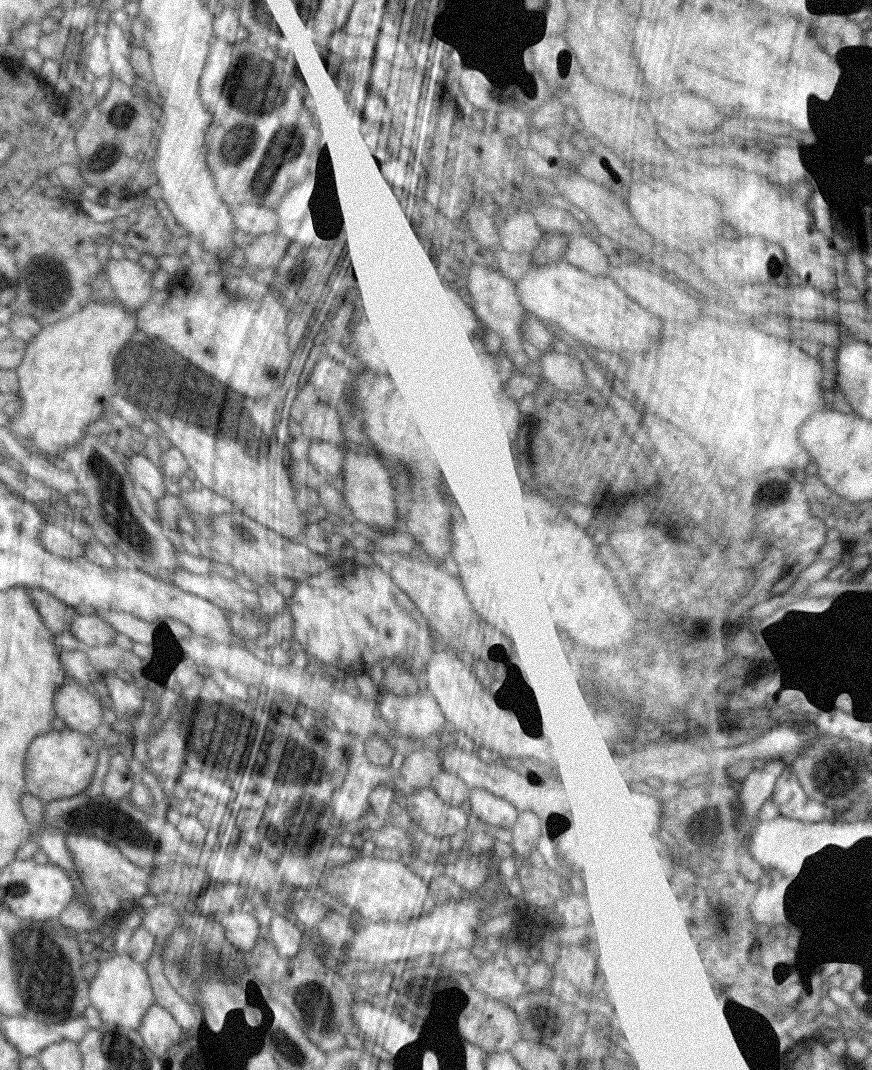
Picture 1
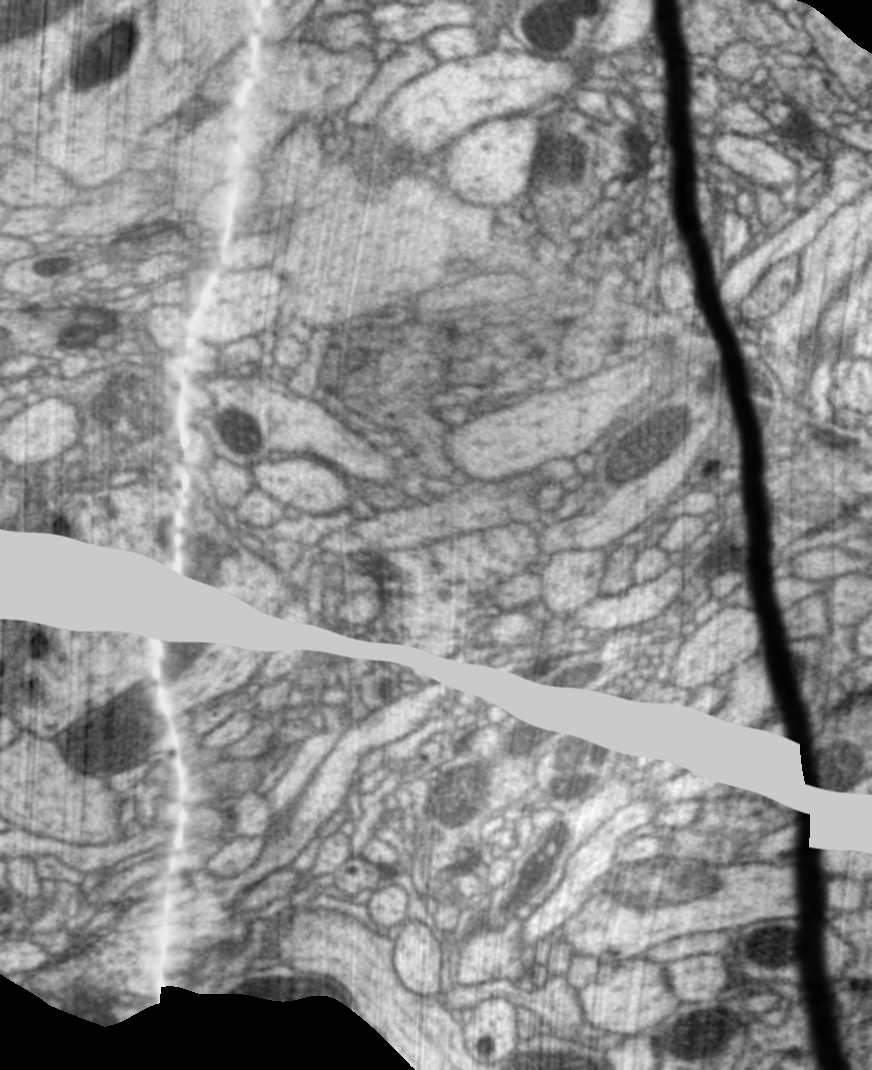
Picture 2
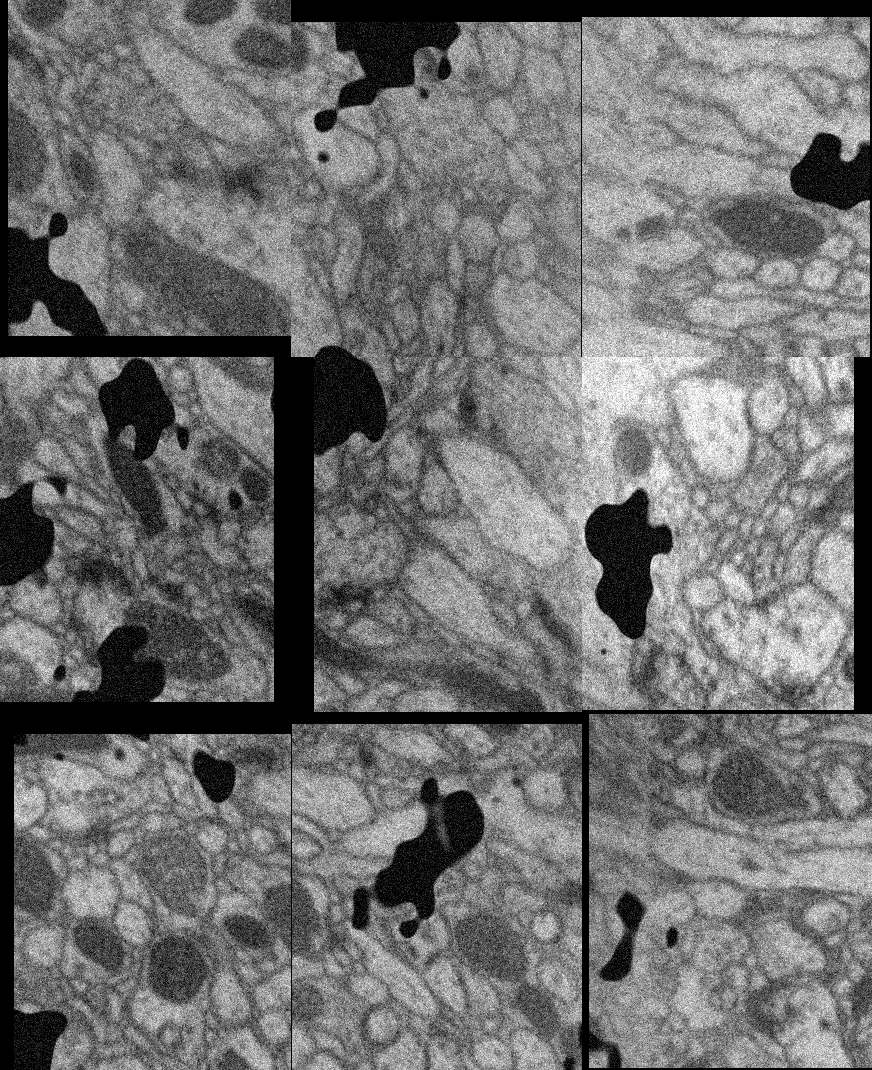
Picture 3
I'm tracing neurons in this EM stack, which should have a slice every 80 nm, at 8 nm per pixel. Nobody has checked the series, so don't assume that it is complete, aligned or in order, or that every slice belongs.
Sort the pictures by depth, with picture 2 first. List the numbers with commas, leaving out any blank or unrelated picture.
2, 1, 3

